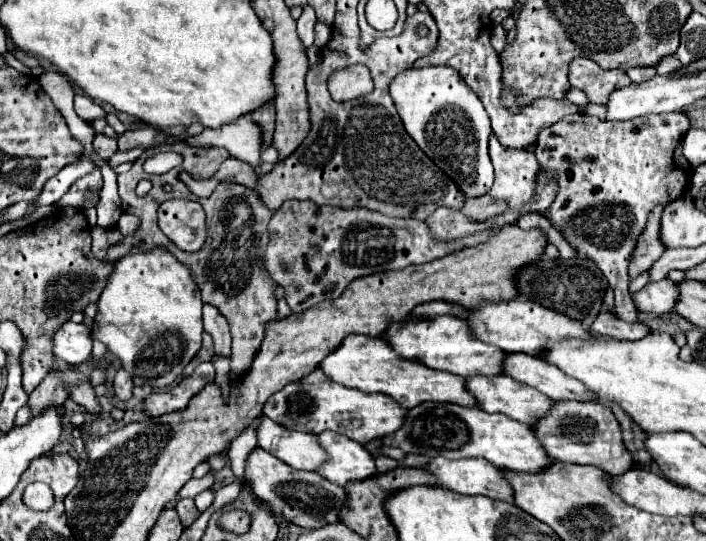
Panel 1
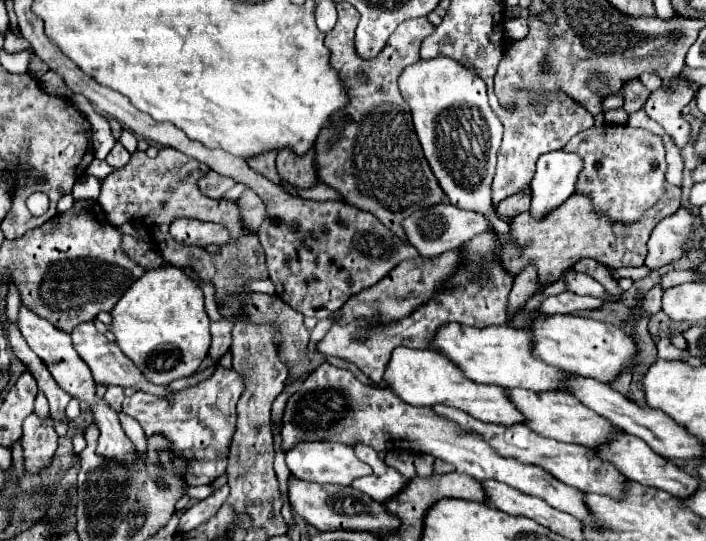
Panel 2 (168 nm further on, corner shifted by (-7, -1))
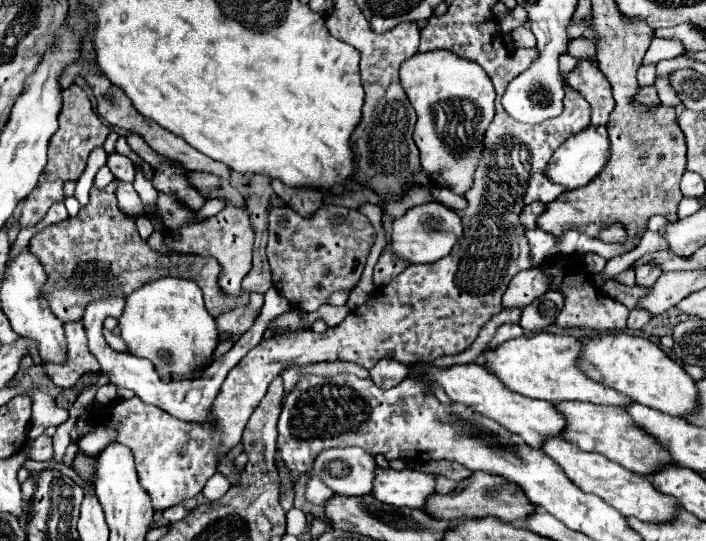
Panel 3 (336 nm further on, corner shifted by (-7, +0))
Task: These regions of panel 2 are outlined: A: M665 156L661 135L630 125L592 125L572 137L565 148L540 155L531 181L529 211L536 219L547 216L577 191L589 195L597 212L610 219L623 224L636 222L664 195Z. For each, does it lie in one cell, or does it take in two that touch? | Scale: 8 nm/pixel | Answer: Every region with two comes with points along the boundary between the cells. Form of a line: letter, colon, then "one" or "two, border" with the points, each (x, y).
A: two, border (562, 149), (577, 153), (583, 161), (583, 168), (579, 172), (574, 186), (576, 190)

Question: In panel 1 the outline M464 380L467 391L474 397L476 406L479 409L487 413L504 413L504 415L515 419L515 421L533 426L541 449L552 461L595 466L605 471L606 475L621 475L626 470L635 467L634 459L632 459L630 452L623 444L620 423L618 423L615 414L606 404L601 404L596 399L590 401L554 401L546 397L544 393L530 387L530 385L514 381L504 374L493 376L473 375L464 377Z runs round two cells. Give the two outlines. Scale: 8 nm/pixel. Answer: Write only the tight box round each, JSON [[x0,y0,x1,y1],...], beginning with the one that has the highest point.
[[464,374,552,426],[532,399,635,475]]

